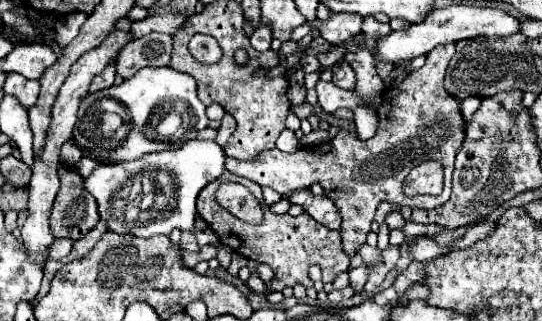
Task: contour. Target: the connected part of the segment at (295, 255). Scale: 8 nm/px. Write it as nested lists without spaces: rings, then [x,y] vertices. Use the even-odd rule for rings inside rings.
[[[224,171],[220,179],[208,183],[200,191],[200,195],[198,195],[198,213],[210,225],[210,229],[214,229],[220,235],[222,243],[226,243],[238,255],[242,255],[246,259],[254,259],[258,263],[268,263],[274,269],[276,279],[270,281],[270,283],[266,283],[268,291],[282,291],[284,287],[294,287],[296,283],[302,283],[306,287],[314,287],[314,281],[308,275],[310,265],[318,265],[322,269],[322,283],[334,281],[338,273],[348,271],[350,257],[344,255],[344,249],[340,245],[340,229],[328,229],[328,227],[316,223],[308,213],[302,213],[298,217],[292,217],[292,215],[274,215],[274,213],[270,213],[266,201],[262,205],[264,223],[260,223],[260,225],[246,223],[246,221],[234,217],[232,213],[228,213],[224,207],[218,205],[218,201],[216,201],[216,189],[224,181],[242,183],[244,187],[248,187],[248,191],[258,201],[262,199],[262,187],[258,183],[248,181],[244,177],[236,177],[236,175],[228,173],[228,171]]]

